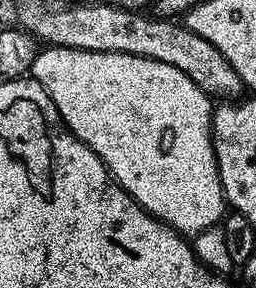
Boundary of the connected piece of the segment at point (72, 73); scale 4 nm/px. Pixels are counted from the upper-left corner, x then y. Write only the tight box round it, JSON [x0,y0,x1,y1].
[30,46,228,237]

